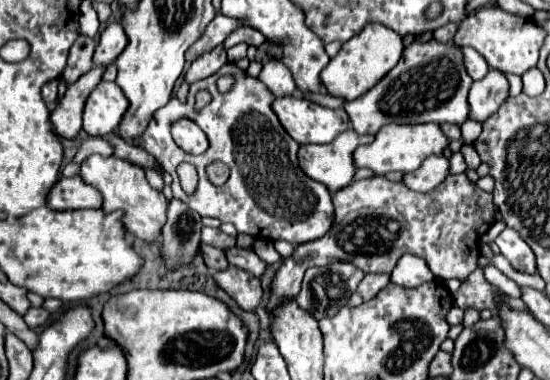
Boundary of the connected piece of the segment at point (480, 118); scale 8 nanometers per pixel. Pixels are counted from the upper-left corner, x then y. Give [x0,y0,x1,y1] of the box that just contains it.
[469,69,509,123]

